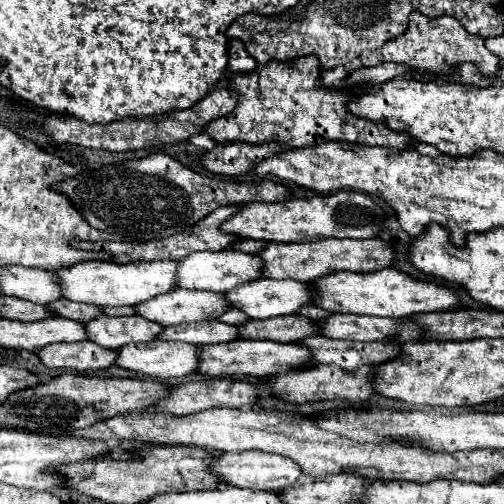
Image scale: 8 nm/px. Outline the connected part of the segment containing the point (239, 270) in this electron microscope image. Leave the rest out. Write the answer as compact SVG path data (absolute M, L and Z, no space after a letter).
M201 251L201 253L191 253L185 259L179 261L179 287L181 289L201 289L201 291L219 291L227 293L239 285L245 285L249 281L255 281L263 277L263 259L255 253L243 253L243 251Z

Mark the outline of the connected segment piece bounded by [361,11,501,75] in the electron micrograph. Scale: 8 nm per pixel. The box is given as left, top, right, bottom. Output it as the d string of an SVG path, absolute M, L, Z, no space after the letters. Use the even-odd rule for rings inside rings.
M413 11L409 15L409 27L405 33L389 39L385 45L381 45L375 51L363 53L361 57L361 65L365 67L373 67L383 61L395 61L395 63L413 67L417 71L427 71L435 75L449 75L449 67L465 63L465 61L477 63L485 75L495 73L501 65L501 59L495 57L491 51L487 51L483 37L467 33L467 29L459 21L455 21L455 17L443 15L437 19L429 19L419 11Z

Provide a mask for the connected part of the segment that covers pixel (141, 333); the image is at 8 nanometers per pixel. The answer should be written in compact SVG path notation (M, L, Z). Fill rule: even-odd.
M101 315L85 325L89 341L95 341L107 349L119 349L129 343L149 343L155 341L163 331L163 325L159 325L157 321L149 321L141 315L133 317Z

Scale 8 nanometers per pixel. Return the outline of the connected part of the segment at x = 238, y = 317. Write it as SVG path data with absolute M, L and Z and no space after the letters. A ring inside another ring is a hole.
M231 308L223 313L223 315L219 317L219 320L227 324L241 324L250 321L251 318L242 311L236 308Z

